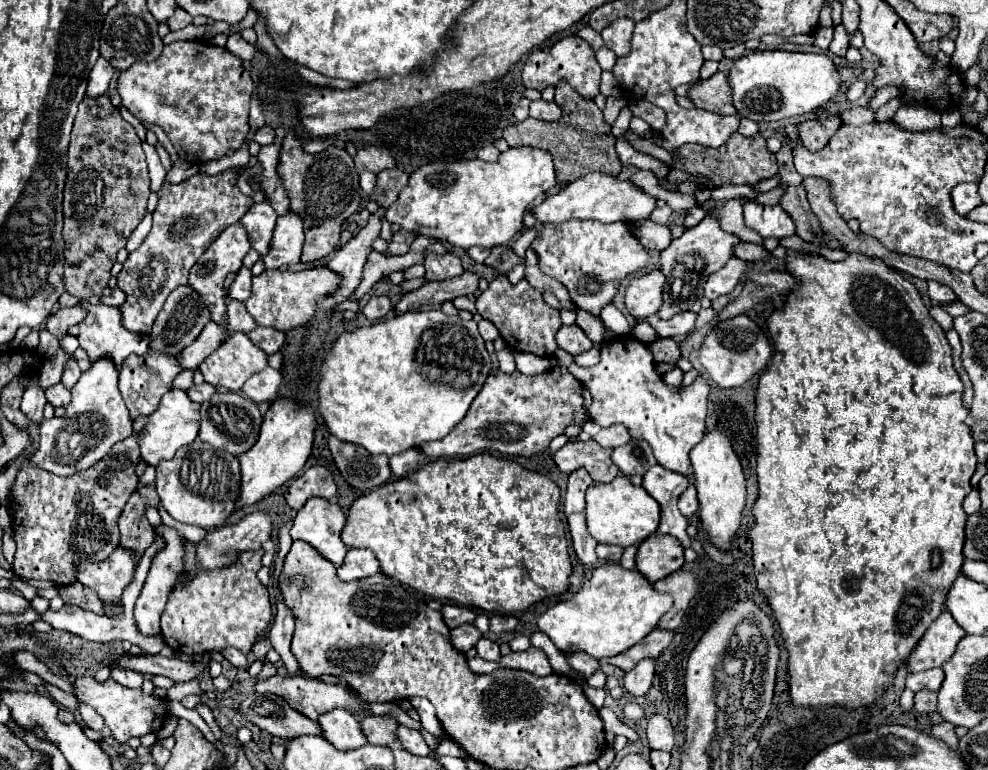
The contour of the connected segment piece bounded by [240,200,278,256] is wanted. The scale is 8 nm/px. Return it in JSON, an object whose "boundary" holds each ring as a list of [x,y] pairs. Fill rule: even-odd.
{"boundary":[[[264,200],[260,204],[254,204],[246,212],[246,216],[240,220],[250,234],[252,248],[258,250],[260,256],[264,256],[264,252],[268,252],[268,248],[270,248],[270,240],[272,240],[276,220],[278,220],[276,210],[268,204],[268,200]]]}

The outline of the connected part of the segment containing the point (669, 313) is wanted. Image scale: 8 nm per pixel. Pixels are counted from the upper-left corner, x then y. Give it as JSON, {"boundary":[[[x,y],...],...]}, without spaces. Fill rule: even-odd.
{"boundary":[[[706,214],[706,218],[698,226],[686,230],[680,238],[672,240],[672,244],[662,252],[660,258],[662,264],[660,270],[666,276],[664,304],[660,308],[660,318],[672,318],[678,312],[694,308],[702,298],[702,286],[708,280],[708,276],[712,272],[718,272],[734,256],[734,248],[740,242],[742,240],[738,236],[722,230],[720,220],[712,214]]]}

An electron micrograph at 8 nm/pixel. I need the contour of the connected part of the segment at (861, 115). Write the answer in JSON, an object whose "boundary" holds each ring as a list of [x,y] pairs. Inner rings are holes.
{"boundary":[[[854,106],[850,110],[844,110],[840,114],[840,120],[844,124],[856,124],[856,126],[870,124],[870,122],[874,122],[874,112],[868,106]]]}

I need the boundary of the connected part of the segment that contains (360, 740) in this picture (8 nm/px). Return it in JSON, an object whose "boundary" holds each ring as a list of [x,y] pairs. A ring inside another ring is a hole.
{"boundary":[[[334,710],[334,714],[330,716],[328,712],[322,714],[318,718],[318,724],[324,730],[324,738],[332,742],[338,750],[354,750],[368,742],[360,728],[360,722],[344,710]]]}

